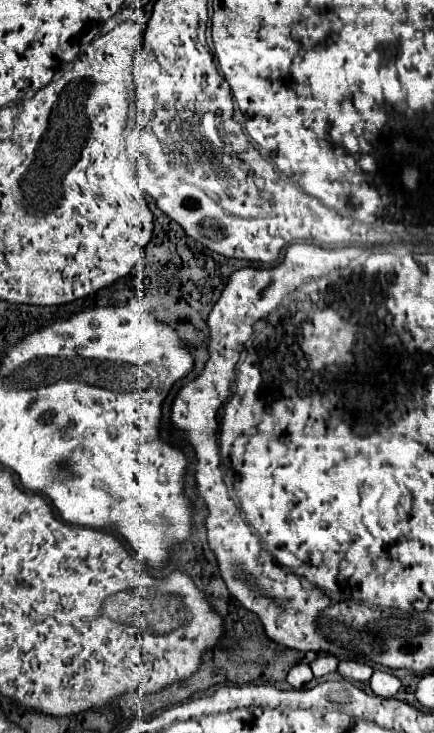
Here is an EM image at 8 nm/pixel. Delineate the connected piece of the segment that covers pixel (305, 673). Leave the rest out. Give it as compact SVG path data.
M296 664L290 672L288 672L288 678L286 682L292 686L292 688L304 688L310 680L312 680L312 670L308 664Z

